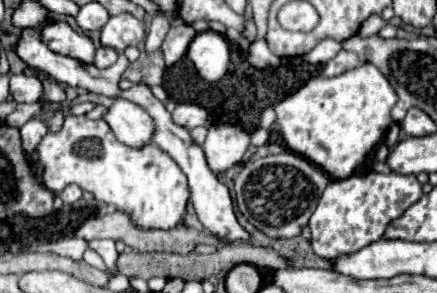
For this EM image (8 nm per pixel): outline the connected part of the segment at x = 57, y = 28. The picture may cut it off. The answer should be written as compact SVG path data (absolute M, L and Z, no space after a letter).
M58 18L50 20L46 26L40 28L40 36L42 36L42 42L52 52L72 56L84 64L92 64L92 60L94 60L92 40L88 36L72 30L64 20L58 20Z

